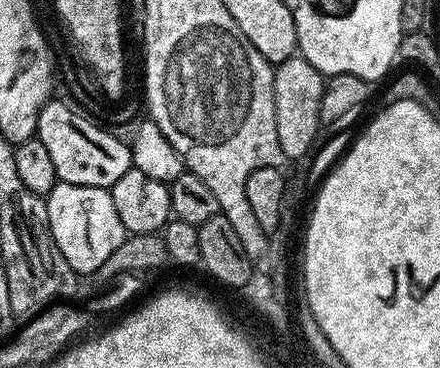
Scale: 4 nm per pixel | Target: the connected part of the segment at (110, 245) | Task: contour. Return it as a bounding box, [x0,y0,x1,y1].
[43,180,125,276]

